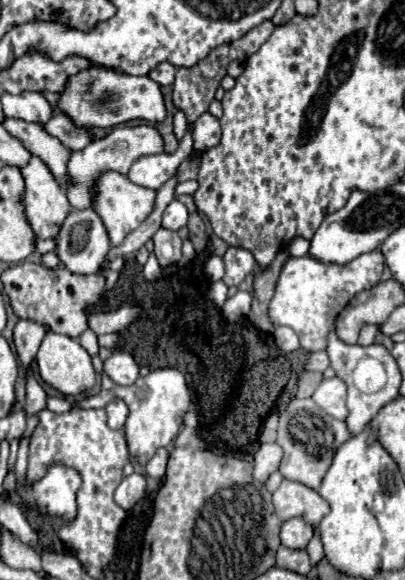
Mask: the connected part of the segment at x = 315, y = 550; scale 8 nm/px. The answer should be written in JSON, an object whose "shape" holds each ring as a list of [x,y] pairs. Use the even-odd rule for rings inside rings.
{"shape":[[[314,527],[314,537],[312,537],[312,541],[308,543],[306,551],[308,551],[312,563],[318,563],[318,561],[324,557],[324,545],[320,545],[320,529],[318,529],[318,527]]]}

